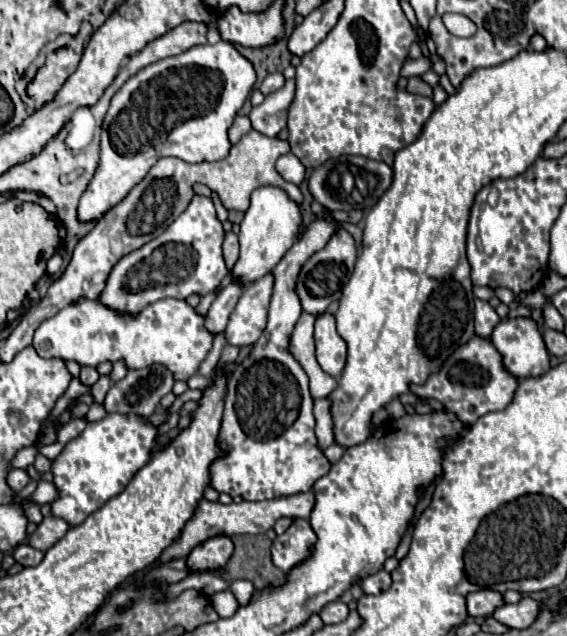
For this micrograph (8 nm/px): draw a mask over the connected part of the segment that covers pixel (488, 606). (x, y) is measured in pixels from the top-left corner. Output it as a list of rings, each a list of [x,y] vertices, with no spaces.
[[[478,590],[478,592],[472,592],[466,596],[468,614],[472,618],[488,618],[502,604],[504,604],[502,594],[494,592],[494,590]]]

